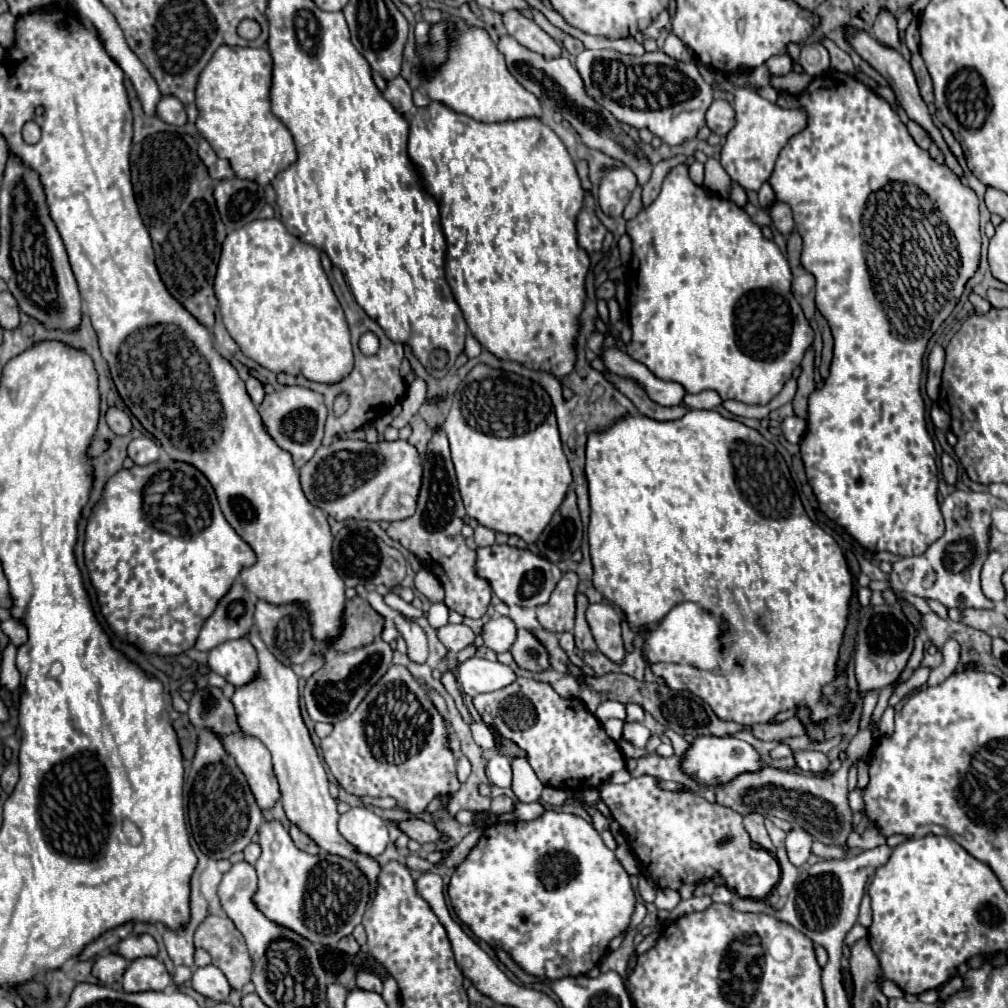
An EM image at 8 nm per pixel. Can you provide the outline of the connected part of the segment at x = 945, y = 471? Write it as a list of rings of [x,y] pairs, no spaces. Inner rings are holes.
[[[944,453],[942,455],[942,475],[944,475],[944,481],[950,483],[950,485],[955,485],[957,482],[957,465],[956,461]]]

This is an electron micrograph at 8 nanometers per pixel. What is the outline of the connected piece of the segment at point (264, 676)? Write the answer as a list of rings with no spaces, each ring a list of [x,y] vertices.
[[[256,627],[248,633],[250,643],[254,645],[258,653],[258,675],[236,689],[232,695],[232,703],[236,707],[238,723],[248,733],[258,737],[266,749],[272,753],[274,773],[280,783],[282,793],[282,805],[286,811],[286,817],[298,825],[306,835],[310,835],[312,841],[318,843],[320,849],[332,853],[332,855],[344,855],[346,859],[356,859],[360,867],[364,867],[364,875],[368,875],[372,883],[372,893],[376,889],[376,875],[380,871],[380,865],[374,859],[368,859],[366,855],[360,855],[338,831],[338,811],[336,811],[336,799],[332,799],[328,791],[328,777],[324,771],[324,765],[320,763],[318,751],[310,739],[310,733],[302,721],[300,705],[298,705],[298,677],[292,671],[292,667],[280,663],[264,645],[260,639]]]

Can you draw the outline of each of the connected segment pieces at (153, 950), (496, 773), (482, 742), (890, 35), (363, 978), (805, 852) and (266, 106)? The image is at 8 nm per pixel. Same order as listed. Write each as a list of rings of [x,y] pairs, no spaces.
[[[148,933],[130,935],[128,939],[118,943],[116,953],[124,955],[124,959],[128,959],[128,961],[134,961],[134,959],[140,959],[140,957],[146,957],[146,955],[156,957],[158,955],[158,945],[156,945],[154,937],[148,935]]]
[[[492,755],[486,765],[486,775],[496,787],[510,787],[512,785],[510,759],[504,755]]]
[[[482,721],[470,723],[470,729],[472,729],[472,735],[474,735],[476,743],[478,743],[482,749],[486,749],[488,753],[496,753],[496,741],[494,741],[490,729],[488,729]]]
[[[880,9],[872,35],[880,39],[880,43],[888,43],[888,47],[898,47],[898,27],[896,27],[896,17],[888,9]]]
[[[360,971],[356,977],[356,985],[358,985],[358,989],[364,989],[364,991],[382,993],[382,981],[370,971]]]
[[[792,827],[786,835],[786,851],[794,865],[804,865],[812,853],[814,837],[802,827]]]
[[[222,45],[214,51],[208,65],[198,77],[195,91],[195,104],[198,107],[196,129],[212,145],[216,155],[228,159],[234,173],[240,179],[252,179],[254,183],[268,185],[276,173],[296,161],[296,147],[286,125],[270,111],[270,83],[272,83],[272,57],[268,49],[250,47],[230,47]]]

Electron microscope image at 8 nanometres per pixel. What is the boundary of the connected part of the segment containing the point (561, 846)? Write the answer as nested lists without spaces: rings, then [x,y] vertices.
[[[548,809],[534,821],[508,821],[486,827],[466,861],[448,883],[450,905],[458,919],[490,947],[502,947],[530,975],[562,979],[586,975],[608,951],[608,943],[626,931],[636,895],[630,877],[604,845],[596,829],[578,815]]]

